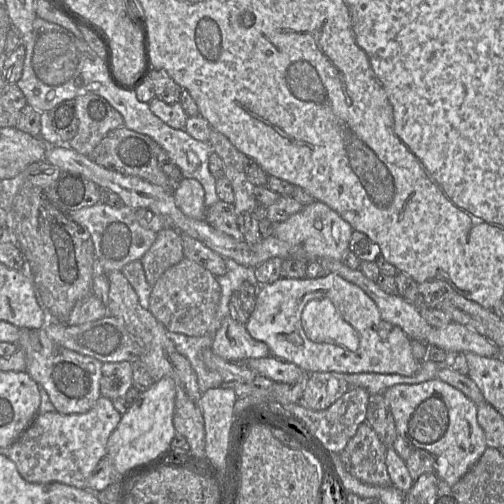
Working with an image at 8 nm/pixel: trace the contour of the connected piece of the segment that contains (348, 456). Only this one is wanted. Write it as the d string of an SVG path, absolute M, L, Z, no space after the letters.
M364 421L339 455L345 469L361 482L390 487L393 484L385 463L386 450L373 428Z

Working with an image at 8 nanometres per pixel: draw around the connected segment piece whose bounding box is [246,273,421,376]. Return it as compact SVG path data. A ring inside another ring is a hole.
M328 273L326 276L316 279L289 279L281 277L271 284L259 285L256 295L256 305L248 316L246 329L252 338L268 345L272 356L293 363L306 373L380 373L412 376L420 367L421 361L418 361L413 356L411 339L407 334L399 326L383 320L374 300L360 287L335 273ZM320 298L328 298L343 319L355 329L359 339L357 350L351 351L337 344L316 343L306 336L301 324L302 311L310 300Z

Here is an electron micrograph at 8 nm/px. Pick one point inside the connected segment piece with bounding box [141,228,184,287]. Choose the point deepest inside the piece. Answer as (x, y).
(167, 250)

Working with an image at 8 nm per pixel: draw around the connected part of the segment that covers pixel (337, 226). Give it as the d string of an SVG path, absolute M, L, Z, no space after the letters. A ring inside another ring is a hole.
M314 201L290 216L283 222L273 223L273 237L301 246L307 253L307 261L318 261L321 258L331 258L340 261L344 253L349 250L353 233L352 226L335 210L323 202Z

